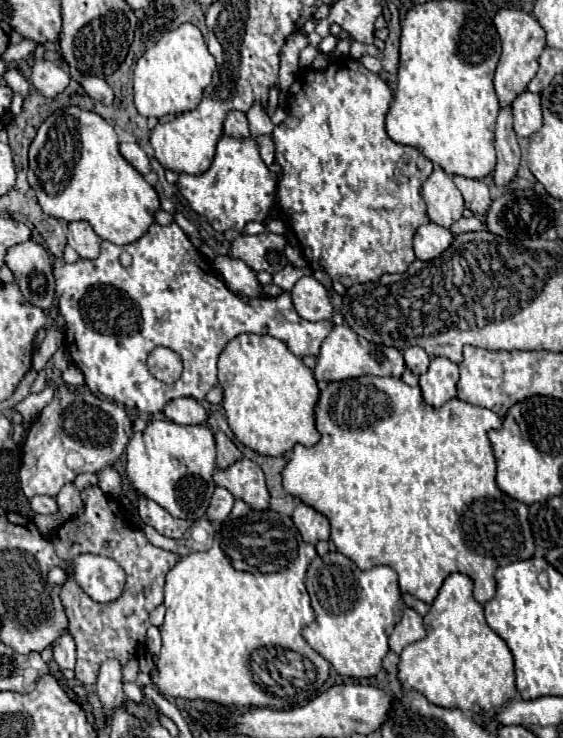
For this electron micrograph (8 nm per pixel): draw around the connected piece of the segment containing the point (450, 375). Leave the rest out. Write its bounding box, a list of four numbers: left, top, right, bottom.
[420,358,458,406]

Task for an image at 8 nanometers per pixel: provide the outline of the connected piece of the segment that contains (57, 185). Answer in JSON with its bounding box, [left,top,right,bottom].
[28,106,160,246]

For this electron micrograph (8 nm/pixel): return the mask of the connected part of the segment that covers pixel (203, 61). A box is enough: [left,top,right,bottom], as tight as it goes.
[134,24,216,118]

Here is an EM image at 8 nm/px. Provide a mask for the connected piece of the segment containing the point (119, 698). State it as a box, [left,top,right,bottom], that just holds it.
[96,660,124,722]

